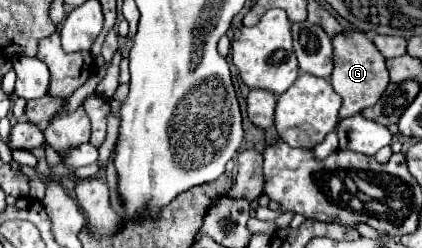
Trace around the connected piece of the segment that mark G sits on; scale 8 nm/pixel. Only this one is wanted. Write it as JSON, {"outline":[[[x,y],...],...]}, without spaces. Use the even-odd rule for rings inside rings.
{"outline":[[[345,30],[343,34],[333,38],[333,62],[335,62],[335,68],[331,74],[331,86],[343,98],[339,118],[355,116],[361,110],[373,106],[387,90],[389,70],[387,70],[385,58],[379,54],[375,44],[359,30]]]}

